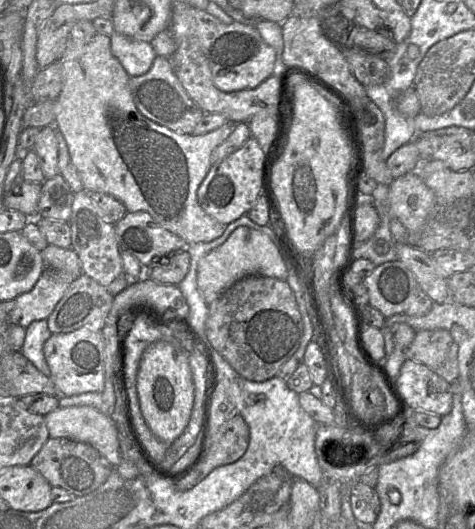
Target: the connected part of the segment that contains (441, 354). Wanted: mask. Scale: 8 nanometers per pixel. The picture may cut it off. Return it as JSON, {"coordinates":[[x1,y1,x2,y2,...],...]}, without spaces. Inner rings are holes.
{"coordinates":[[422,330,415,333,411,344,403,351,405,358,421,363,450,384,455,384,459,375,458,346,447,330]]}

